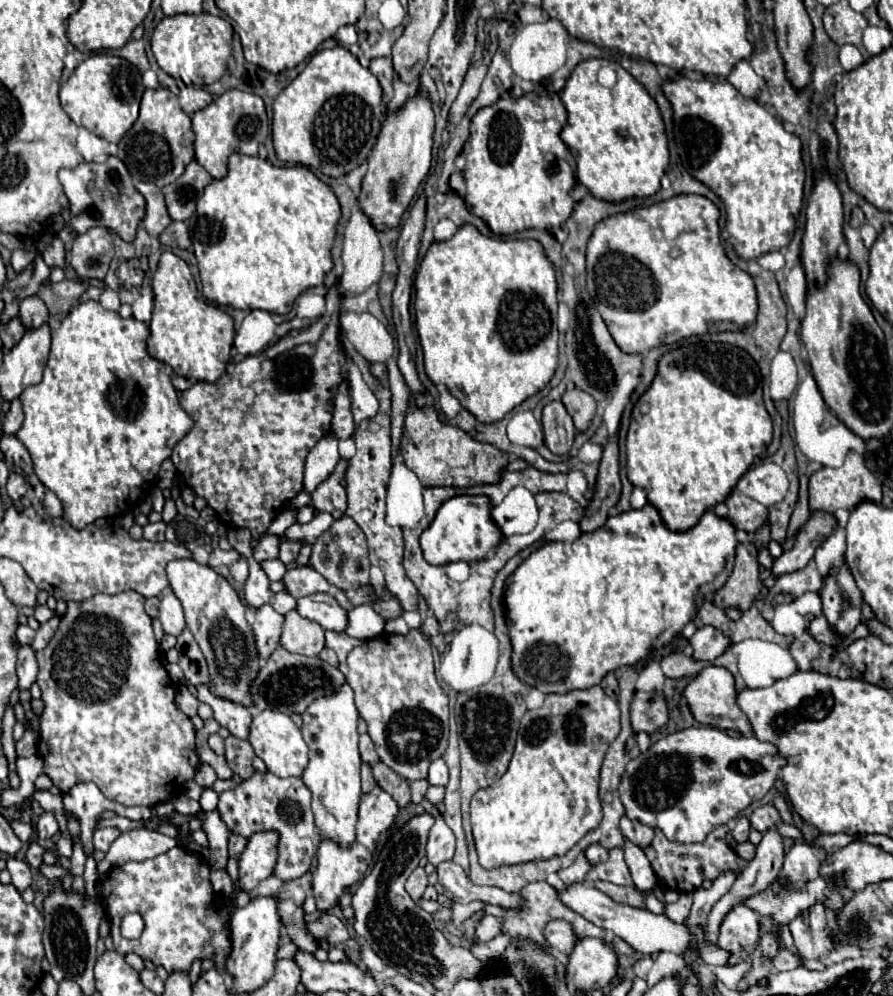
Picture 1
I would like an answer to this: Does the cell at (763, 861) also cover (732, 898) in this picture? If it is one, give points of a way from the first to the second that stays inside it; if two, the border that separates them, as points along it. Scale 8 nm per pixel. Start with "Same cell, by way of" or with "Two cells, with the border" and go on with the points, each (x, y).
Same cell, by way of (753, 867)

